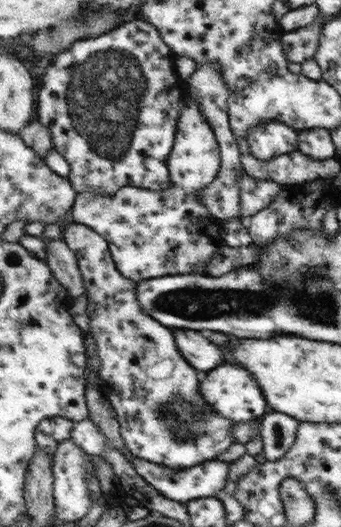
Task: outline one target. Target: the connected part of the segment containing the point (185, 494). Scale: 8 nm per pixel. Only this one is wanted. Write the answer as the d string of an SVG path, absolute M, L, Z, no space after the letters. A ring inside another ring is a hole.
M135 457L129 460L131 465L137 469L139 475L144 477L163 497L185 504L188 501L215 496L227 483L228 473L232 463L212 460L187 470L177 471L169 467L161 467L155 463Z

